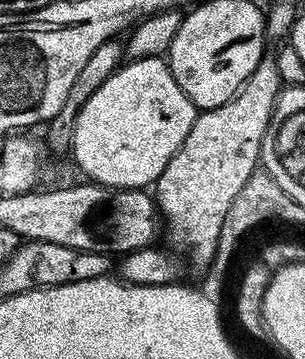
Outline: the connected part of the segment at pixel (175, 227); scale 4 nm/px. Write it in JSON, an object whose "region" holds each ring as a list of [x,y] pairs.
{"region":[[[265,54],[258,62],[254,74],[240,87],[230,102],[222,102],[217,108],[203,109],[197,115],[194,126],[190,126],[190,134],[186,134],[186,142],[178,146],[178,154],[170,158],[166,170],[162,170],[154,185],[154,199],[162,222],[168,226],[168,232],[176,244],[188,247],[187,259],[196,264],[207,266],[216,257],[218,238],[222,230],[222,218],[226,218],[226,210],[230,210],[230,202],[238,198],[242,186],[257,171],[260,164],[262,138],[266,134],[266,126],[270,126],[272,111],[276,109],[276,100],[282,91],[282,81],[278,74],[278,62],[275,55]]]}

